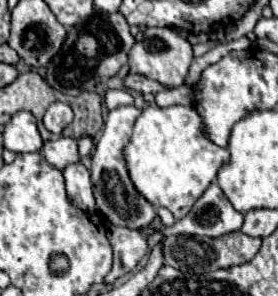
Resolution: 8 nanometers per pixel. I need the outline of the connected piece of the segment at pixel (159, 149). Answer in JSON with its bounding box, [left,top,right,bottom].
[123,107,229,219]

